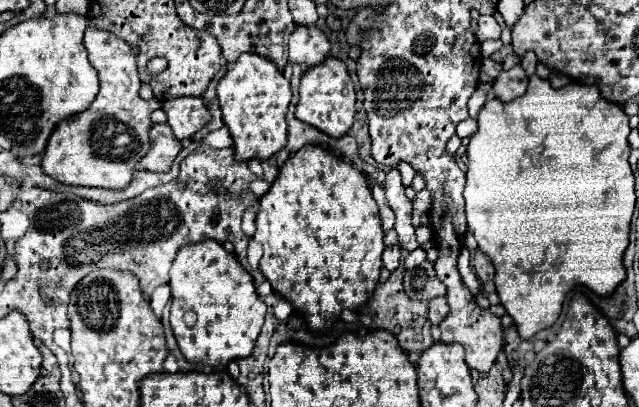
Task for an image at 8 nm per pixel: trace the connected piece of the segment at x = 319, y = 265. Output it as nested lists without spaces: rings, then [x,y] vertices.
[[[306,144],[294,152],[282,164],[280,174],[272,182],[270,190],[260,198],[254,234],[254,240],[264,248],[260,270],[272,284],[274,292],[290,300],[296,310],[304,312],[306,322],[312,330],[330,328],[330,320],[340,316],[342,310],[356,310],[366,302],[368,294],[378,284],[382,268],[382,238],[384,230],[368,178],[358,168],[354,168],[354,164],[338,158],[332,150],[324,150],[314,144]]]

